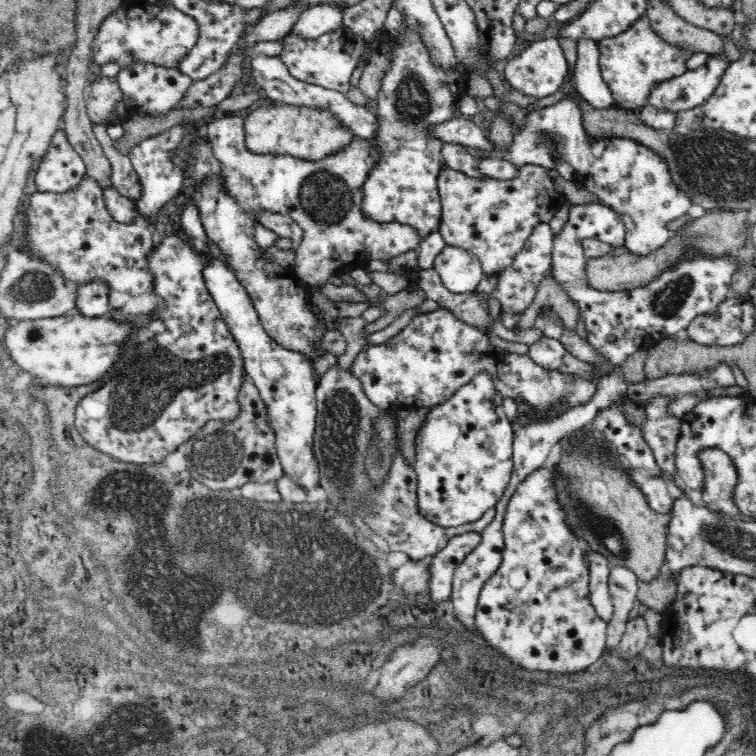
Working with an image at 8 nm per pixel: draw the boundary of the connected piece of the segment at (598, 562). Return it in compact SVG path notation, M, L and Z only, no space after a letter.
M586 548L586 552L588 552L592 608L596 610L600 620L612 622L612 618L614 618L614 600L612 600L612 592L610 592L612 566L604 554L598 554L590 548Z

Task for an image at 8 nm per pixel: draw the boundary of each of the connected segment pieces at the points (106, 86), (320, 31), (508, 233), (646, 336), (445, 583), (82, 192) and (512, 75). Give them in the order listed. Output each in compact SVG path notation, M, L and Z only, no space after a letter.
M98 76L90 84L88 94L88 116L94 124L108 126L108 114L114 110L116 102L120 102L124 92L120 90L118 76Z
M322 4L322 6L314 6L302 12L292 32L310 40L318 40L342 26L344 26L344 10L338 6Z
M442 164L440 174L438 174L438 190L442 198L442 222L440 222L442 240L448 246L464 248L470 254L474 254L482 262L482 270L492 276L512 266L516 256L522 252L526 240L534 232L534 228L538 224L550 224L556 212L568 204L564 194L556 190L550 170L536 164L524 164L522 168L518 168L516 176L510 180L472 178L472 176L466 176L464 172L456 172L454 168L448 168L446 164Z
M590 204L572 206L570 218L564 232L554 240L552 266L556 278L562 282L564 290L574 302L578 302L580 314L586 320L586 330L594 350L606 356L610 364L596 364L596 372L608 374L614 364L622 364L630 354L638 350L650 350L666 336L684 334L688 326L700 314L714 314L718 304L722 304L732 288L732 276L744 264L736 252L724 256L708 256L702 250L688 250L674 266L662 270L644 288L622 290L622 292L600 292L586 284L586 254L582 248L584 238L598 238L612 248L622 248L626 244L626 226L622 216L612 208Z
M466 532L462 536L454 536L446 548L442 548L428 566L428 592L432 604L452 602L452 584L456 576L456 568L472 554L474 548L482 542L482 536L476 532Z
M82 176L76 188L68 192L36 192L30 190L30 204L26 202L24 214L24 244L22 252L30 258L38 258L50 266L64 282L74 282L78 288L102 282L108 288L108 304L114 314L130 302L130 298L142 296L152 286L152 278L146 270L146 256L154 248L154 234L160 234L162 224L124 226L110 214L102 186Z
M538 38L506 64L506 82L512 90L526 96L528 100L546 100L548 96L556 96L566 84L566 76L570 76L570 62L564 56L560 40L556 38Z

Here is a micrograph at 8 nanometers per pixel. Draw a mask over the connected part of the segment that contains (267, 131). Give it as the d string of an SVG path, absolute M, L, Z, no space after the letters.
M276 104L270 110L260 108L252 112L244 122L244 132L246 132L248 152L292 156L292 158L308 160L308 162L320 162L332 154L342 152L348 144L354 142L352 134L348 134L340 126L340 120L334 120L328 112L302 110L302 108L292 108L284 104Z

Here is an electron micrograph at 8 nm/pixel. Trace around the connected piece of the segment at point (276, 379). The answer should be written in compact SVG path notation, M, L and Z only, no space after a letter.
M192 202L184 216L182 216L182 226L186 230L186 234L192 238L192 246L202 252L206 258L210 258L210 266L208 270L204 272L204 280L206 280L206 286L210 290L210 294L214 296L220 312L222 312L222 318L226 320L230 332L234 334L234 340L238 340L238 346L240 346L240 352L242 352L242 358L244 358L244 366L246 366L246 374L248 378L252 380L252 384L260 390L260 396L262 400L268 404L268 412L270 412L270 424L276 432L276 448L278 448L278 458L282 462L282 470L284 474L296 484L300 486L302 490L308 492L314 492L318 490L322 484L320 484L320 464L316 460L316 454L314 454L314 434L316 434L316 416L318 416L318 408L316 408L316 388L318 388L318 382L314 380L314 370L312 370L312 360L306 356L306 354L300 354L296 350L286 350L282 348L274 338L270 338L270 334L266 332L266 328L262 326L262 320L252 304L252 298L250 294L246 292L246 288L242 286L242 282L236 278L234 272L230 272L226 266L222 266L208 250L206 250L206 228L200 220L200 214L196 210L196 202Z

